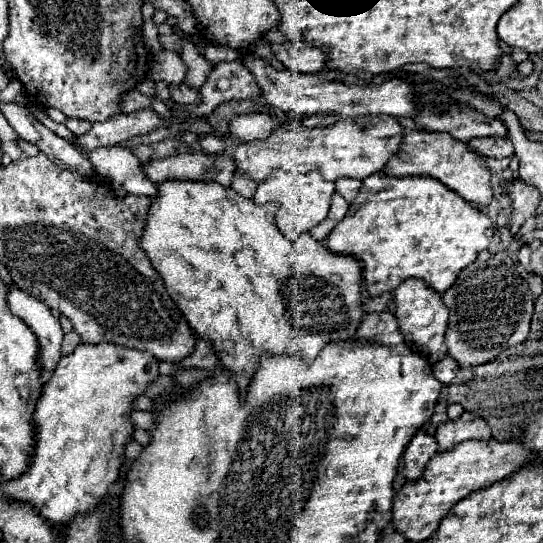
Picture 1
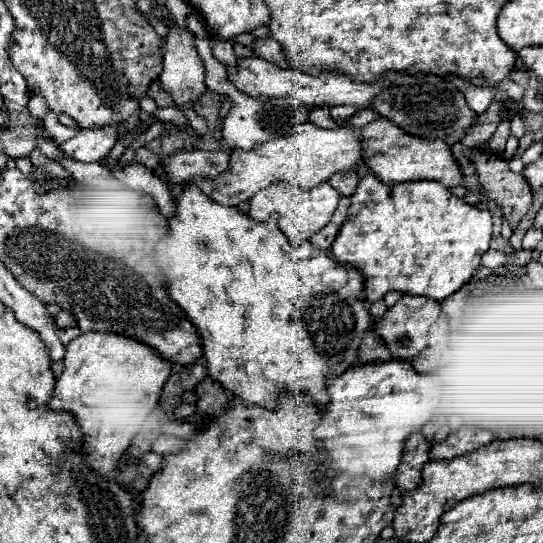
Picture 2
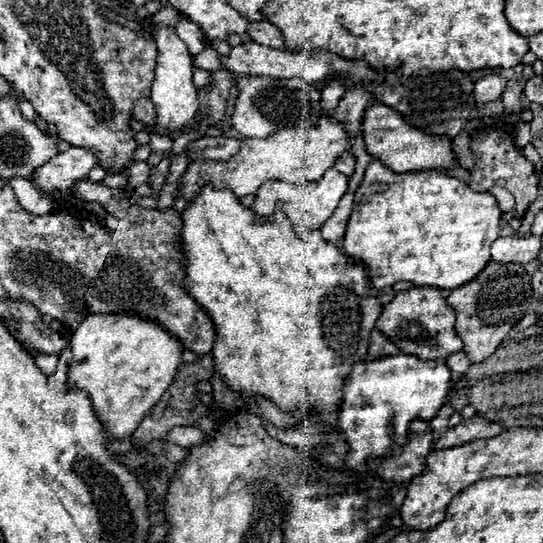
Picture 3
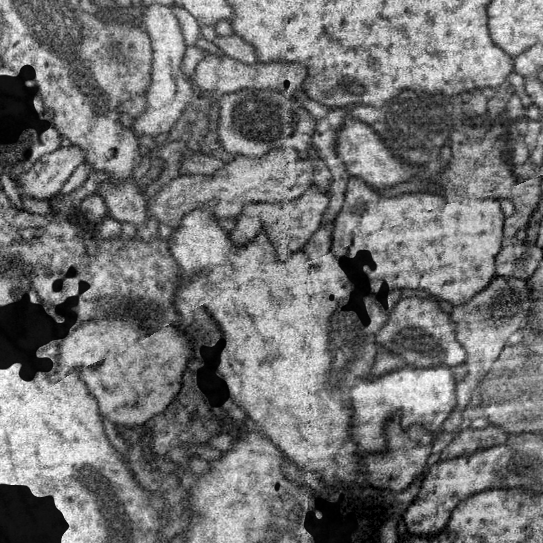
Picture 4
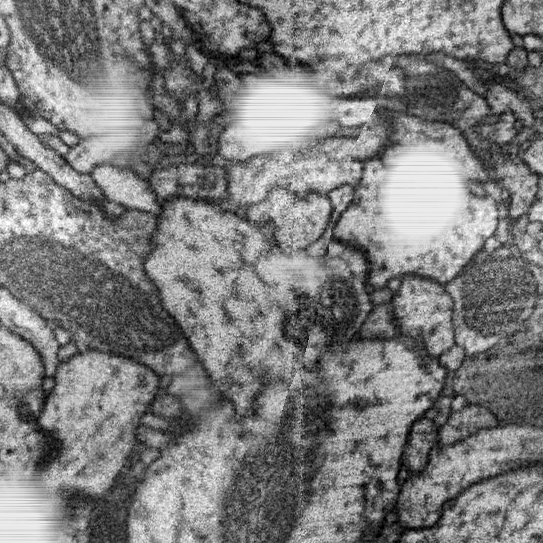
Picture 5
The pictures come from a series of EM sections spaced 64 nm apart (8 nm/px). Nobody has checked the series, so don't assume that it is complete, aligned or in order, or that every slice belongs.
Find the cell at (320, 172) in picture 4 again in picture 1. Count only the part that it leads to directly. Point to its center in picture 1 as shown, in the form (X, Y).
(350, 188)

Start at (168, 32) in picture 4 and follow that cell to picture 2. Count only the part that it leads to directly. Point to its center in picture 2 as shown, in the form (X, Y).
(184, 76)

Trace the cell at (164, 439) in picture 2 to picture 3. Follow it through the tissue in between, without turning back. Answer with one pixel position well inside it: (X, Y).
(186, 437)

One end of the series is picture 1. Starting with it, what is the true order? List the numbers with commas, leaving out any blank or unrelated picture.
1, 5, 2, 3, 4

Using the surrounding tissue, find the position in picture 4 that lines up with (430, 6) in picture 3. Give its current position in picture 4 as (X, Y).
(411, 24)

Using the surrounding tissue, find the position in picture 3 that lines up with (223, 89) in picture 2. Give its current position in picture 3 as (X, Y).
(231, 76)

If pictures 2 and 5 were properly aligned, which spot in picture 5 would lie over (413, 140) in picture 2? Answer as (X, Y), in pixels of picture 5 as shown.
(417, 127)

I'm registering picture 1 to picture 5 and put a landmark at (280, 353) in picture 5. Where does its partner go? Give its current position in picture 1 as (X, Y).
(284, 340)

